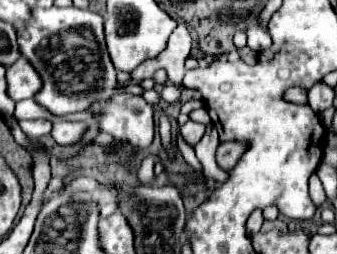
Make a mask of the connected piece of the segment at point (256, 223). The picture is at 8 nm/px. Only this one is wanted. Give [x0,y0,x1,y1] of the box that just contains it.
[246,209,264,236]

